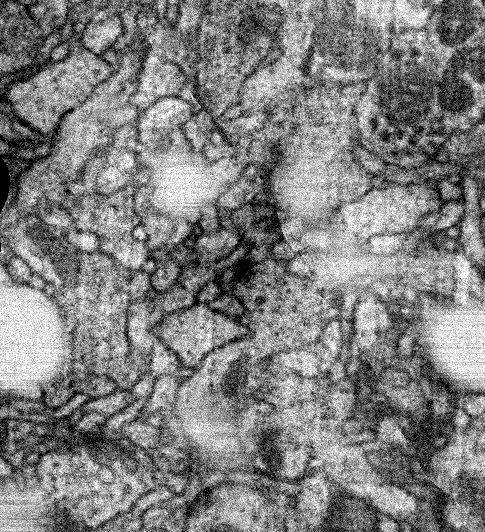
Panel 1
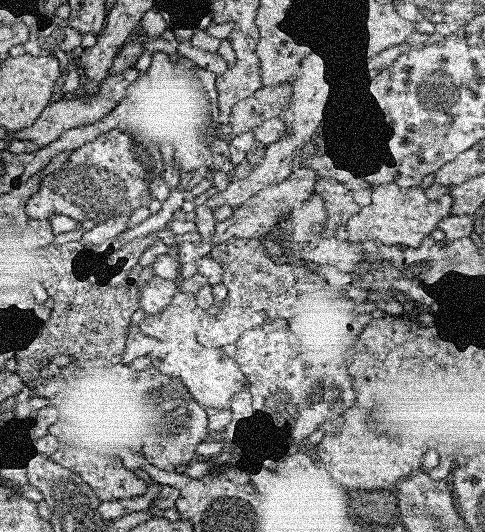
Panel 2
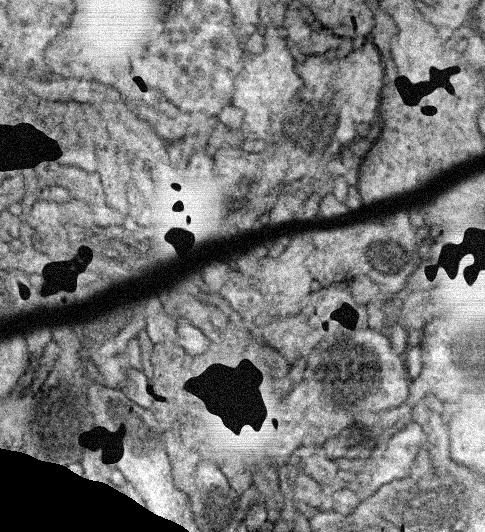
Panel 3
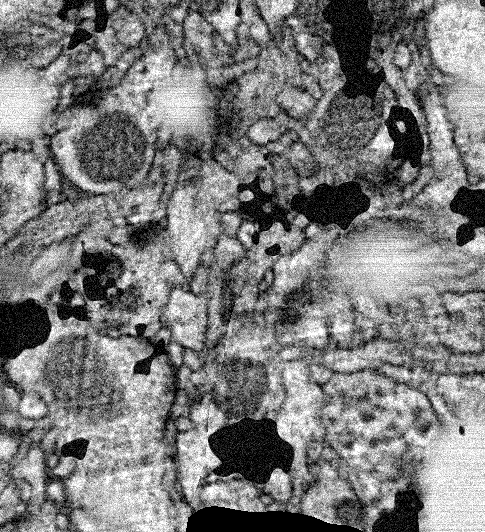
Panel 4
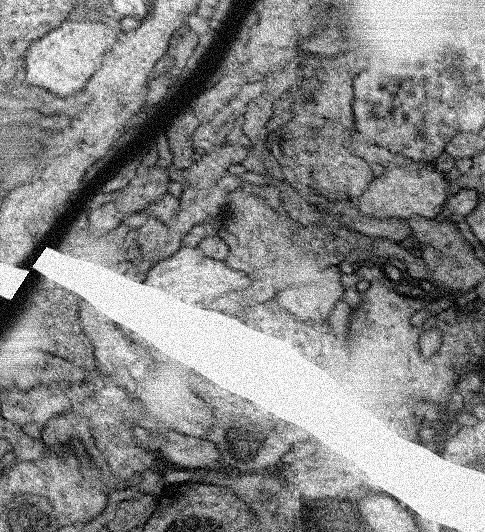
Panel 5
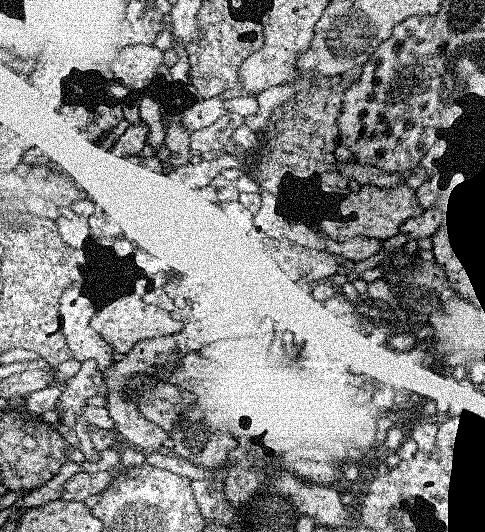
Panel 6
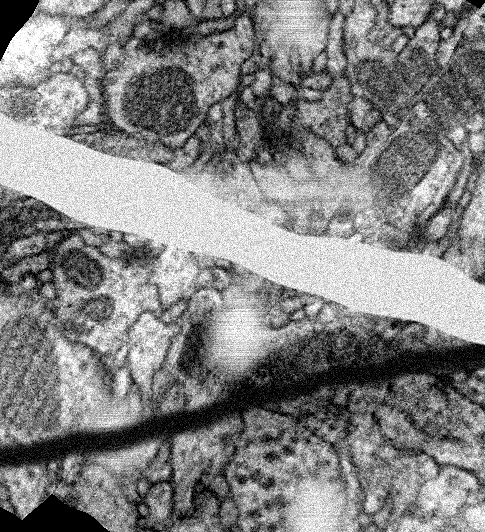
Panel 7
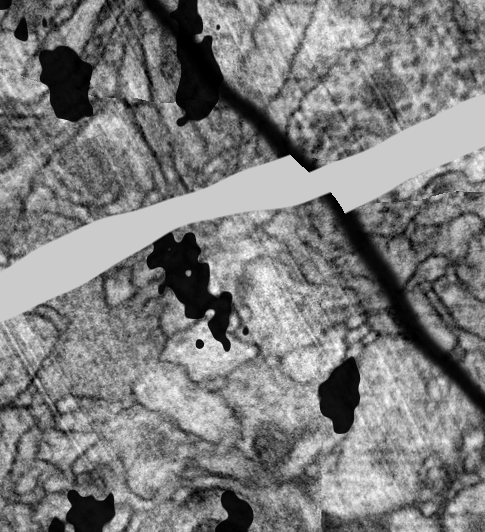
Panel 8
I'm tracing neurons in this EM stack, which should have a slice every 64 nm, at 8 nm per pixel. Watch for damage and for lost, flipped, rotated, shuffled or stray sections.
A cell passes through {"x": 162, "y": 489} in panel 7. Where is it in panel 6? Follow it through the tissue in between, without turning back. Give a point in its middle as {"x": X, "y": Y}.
{"x": 424, "y": 227}

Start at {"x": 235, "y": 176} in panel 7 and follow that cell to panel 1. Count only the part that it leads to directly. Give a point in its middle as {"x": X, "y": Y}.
{"x": 166, "y": 274}

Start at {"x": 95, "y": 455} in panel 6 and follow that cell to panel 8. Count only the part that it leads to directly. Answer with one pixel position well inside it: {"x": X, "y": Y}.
{"x": 149, "y": 445}

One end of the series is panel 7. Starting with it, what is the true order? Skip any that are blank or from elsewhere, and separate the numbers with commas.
7, 4, 3, 2, 8, 5, 6, 1

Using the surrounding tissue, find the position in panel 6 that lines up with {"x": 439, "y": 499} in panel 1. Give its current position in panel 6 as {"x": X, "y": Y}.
{"x": 359, "y": 498}

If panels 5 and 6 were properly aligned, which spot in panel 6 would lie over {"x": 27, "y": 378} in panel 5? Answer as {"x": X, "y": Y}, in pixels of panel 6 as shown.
{"x": 4, "y": 369}

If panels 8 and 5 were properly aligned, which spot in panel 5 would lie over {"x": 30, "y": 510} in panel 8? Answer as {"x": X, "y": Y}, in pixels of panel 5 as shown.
{"x": 2, "y": 477}

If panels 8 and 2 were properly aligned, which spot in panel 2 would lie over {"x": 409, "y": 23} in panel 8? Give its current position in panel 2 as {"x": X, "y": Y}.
{"x": 464, "y": 33}

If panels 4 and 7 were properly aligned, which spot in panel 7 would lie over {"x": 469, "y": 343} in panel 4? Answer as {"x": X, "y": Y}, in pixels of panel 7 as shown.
{"x": 398, "y": 419}

